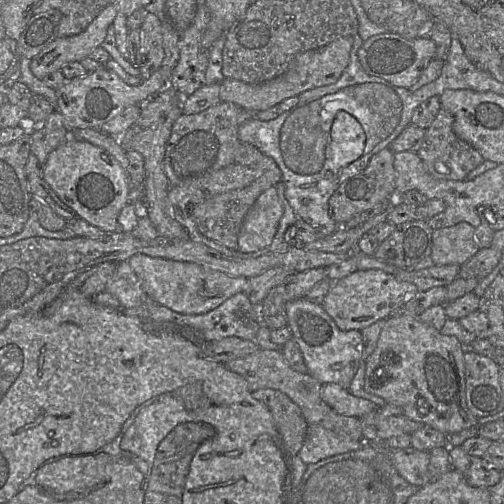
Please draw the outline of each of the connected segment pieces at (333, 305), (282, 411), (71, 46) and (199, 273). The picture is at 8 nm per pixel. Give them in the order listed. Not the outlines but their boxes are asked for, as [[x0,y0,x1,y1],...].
[[322,269,418,331],[252,388,308,457],[30,4,118,80],[126,253,248,314]]

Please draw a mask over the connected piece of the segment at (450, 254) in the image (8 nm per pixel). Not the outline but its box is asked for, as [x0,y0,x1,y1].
[431,222,479,266]

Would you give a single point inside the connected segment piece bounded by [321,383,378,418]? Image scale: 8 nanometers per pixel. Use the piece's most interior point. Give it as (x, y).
(338, 398)

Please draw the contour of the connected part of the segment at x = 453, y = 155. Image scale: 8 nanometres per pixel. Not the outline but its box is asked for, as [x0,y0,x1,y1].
[417,109,485,180]

